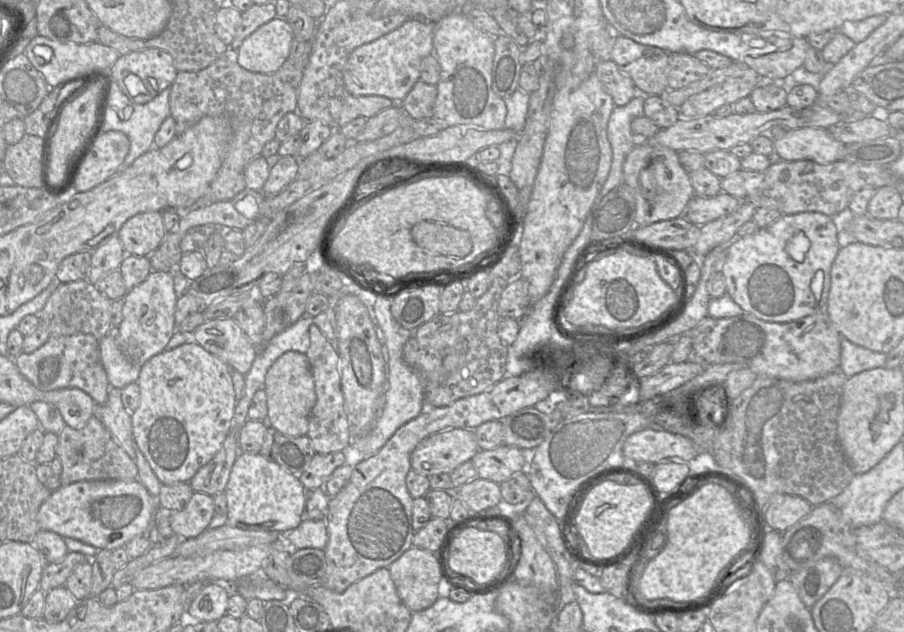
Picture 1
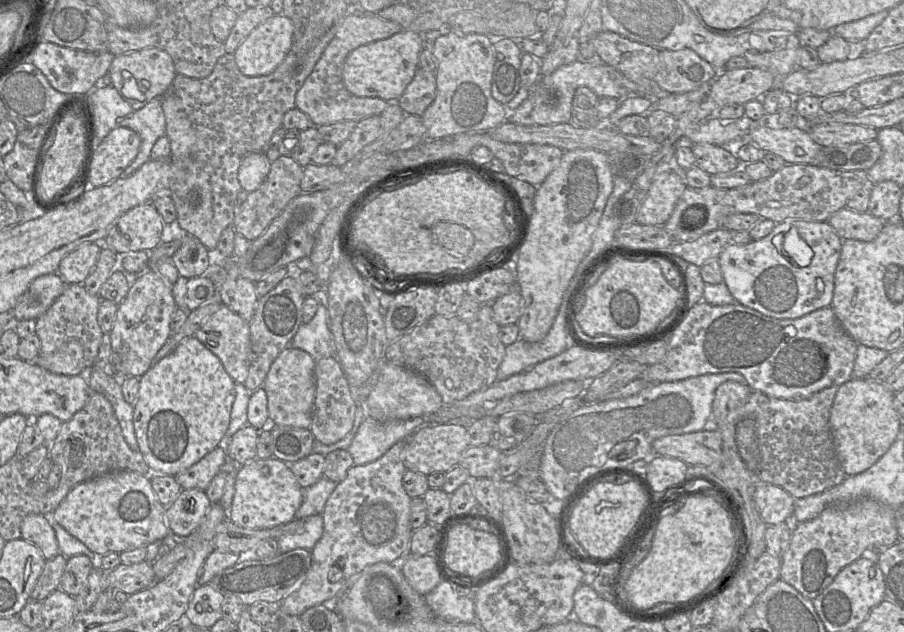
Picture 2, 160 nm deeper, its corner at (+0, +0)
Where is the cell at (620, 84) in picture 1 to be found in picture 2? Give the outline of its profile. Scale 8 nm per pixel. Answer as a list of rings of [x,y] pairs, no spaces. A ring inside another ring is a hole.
[[[578,59],[558,67],[549,75],[541,76],[530,88],[528,97],[521,105],[514,111],[508,112],[506,121],[526,126],[570,123],[573,96],[576,89],[582,86],[591,89],[599,98],[611,97],[621,101],[627,95],[626,90],[610,77],[608,65],[598,59],[591,61]]]

